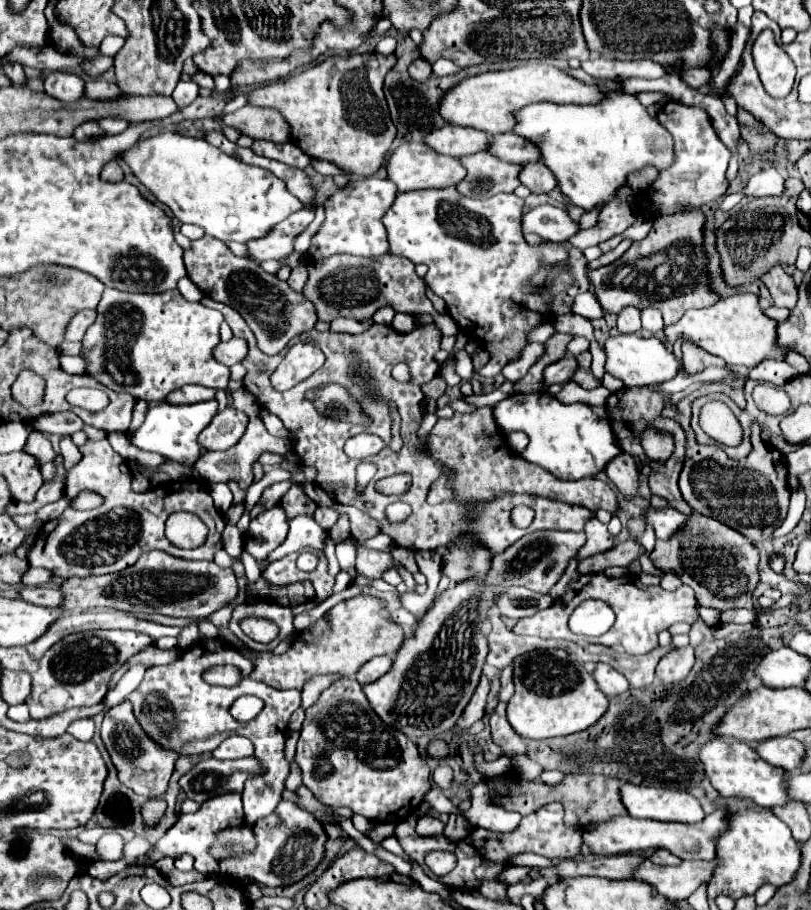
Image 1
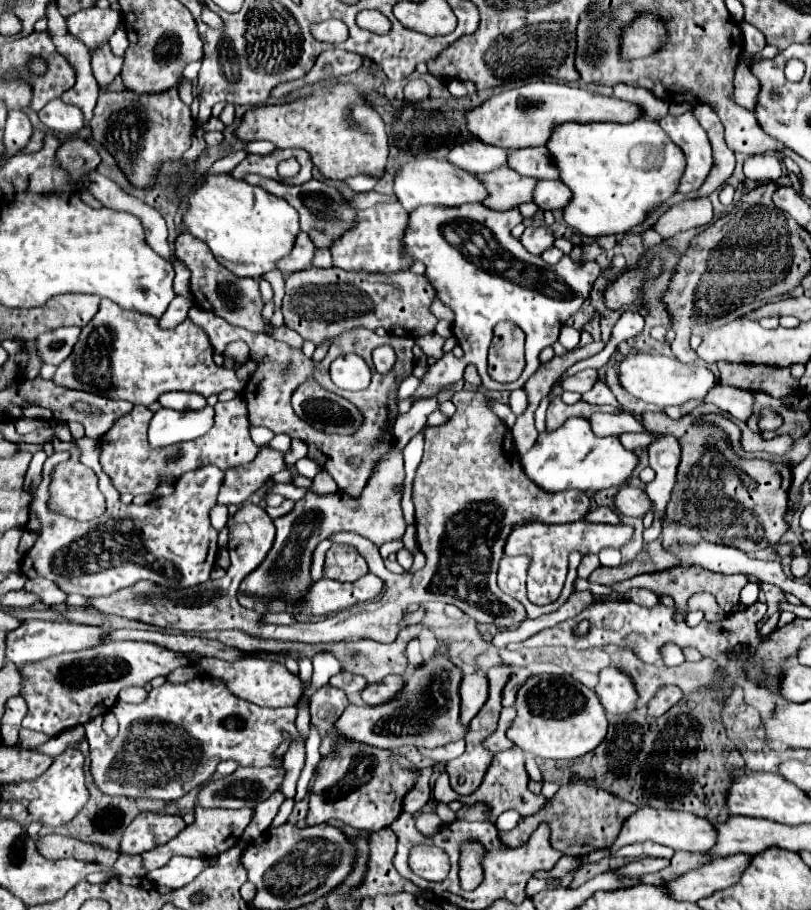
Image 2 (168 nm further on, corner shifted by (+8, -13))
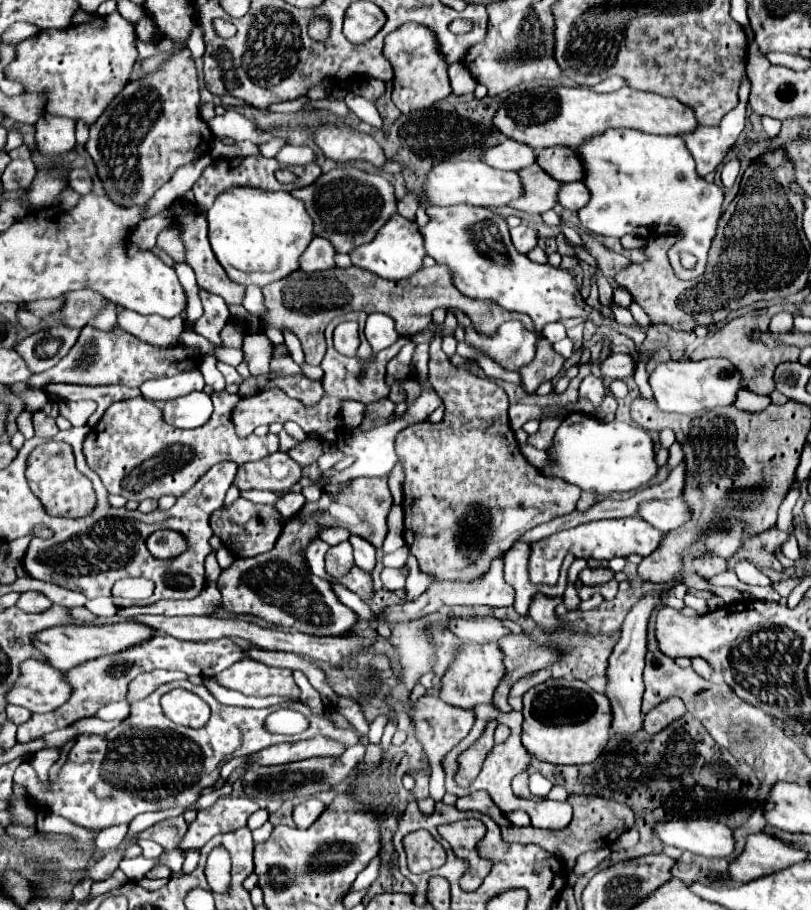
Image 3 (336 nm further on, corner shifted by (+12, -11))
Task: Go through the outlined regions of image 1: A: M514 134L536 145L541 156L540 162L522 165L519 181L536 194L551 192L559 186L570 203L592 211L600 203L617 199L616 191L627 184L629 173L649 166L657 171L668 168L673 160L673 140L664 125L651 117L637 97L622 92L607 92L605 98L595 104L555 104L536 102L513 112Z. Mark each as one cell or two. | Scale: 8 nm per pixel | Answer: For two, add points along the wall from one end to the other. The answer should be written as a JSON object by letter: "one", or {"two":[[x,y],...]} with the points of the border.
{"A":{"two":[[540,161],[550,171],[558,185]]}}

